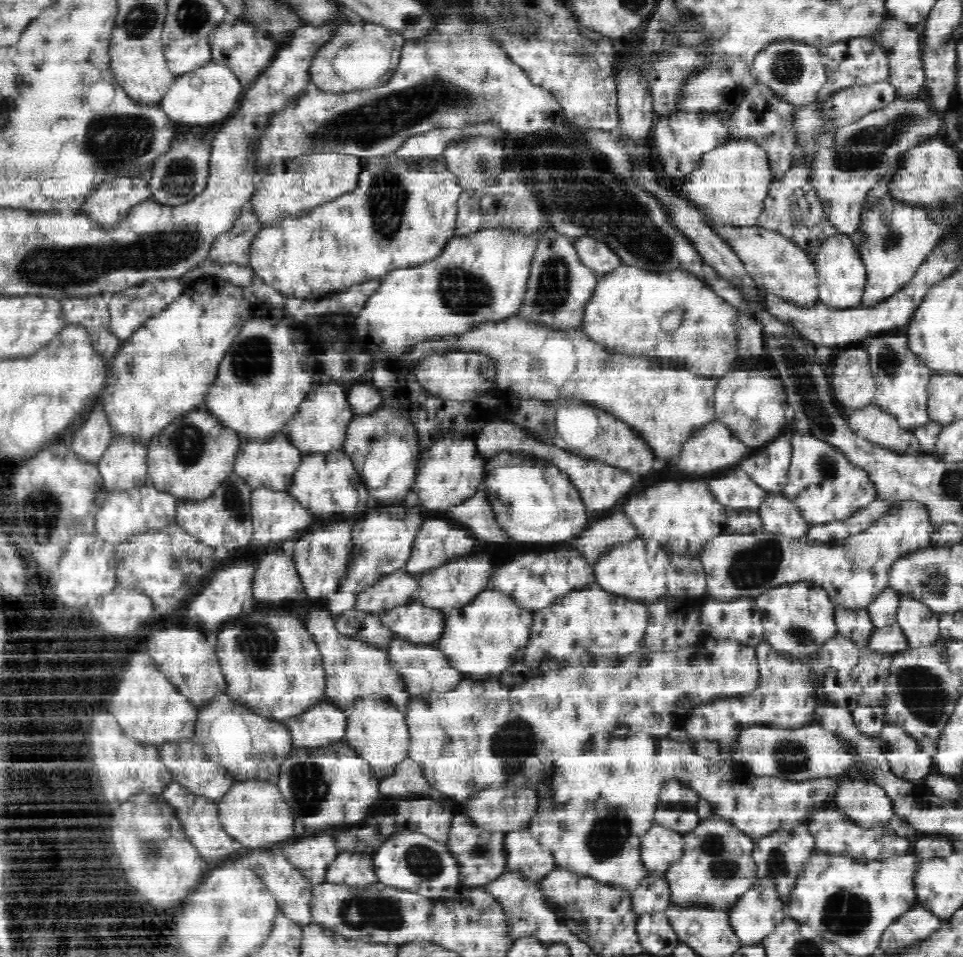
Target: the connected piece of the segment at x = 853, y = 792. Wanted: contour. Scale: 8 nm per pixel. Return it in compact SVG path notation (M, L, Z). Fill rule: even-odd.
M851 777L848 782L842 782L832 800L837 802L839 806L844 806L844 810L840 808L840 811L850 816L854 823L867 826L867 828L874 828L876 825L888 828L890 820L895 815L892 800L888 797L884 788L869 778Z

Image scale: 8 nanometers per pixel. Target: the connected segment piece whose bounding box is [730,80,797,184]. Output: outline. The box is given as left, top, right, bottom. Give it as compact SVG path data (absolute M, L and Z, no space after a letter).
M756 80L755 86L744 94L732 116L730 124L732 138L751 138L768 153L768 161L770 161L769 165L772 169L772 184L779 181L779 178L782 178L794 166L797 150L795 148L795 134L791 130L792 112L793 105L778 98L776 93Z

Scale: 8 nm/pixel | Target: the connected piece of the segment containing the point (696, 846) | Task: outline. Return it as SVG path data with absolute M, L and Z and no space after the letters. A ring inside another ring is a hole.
M710 816L697 825L691 832L683 834L681 858L673 861L664 874L669 884L670 901L680 906L727 910L729 914L758 879L753 859L755 843L724 817Z

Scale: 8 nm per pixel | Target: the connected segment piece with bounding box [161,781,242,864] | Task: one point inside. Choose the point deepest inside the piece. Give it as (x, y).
(199, 816)

